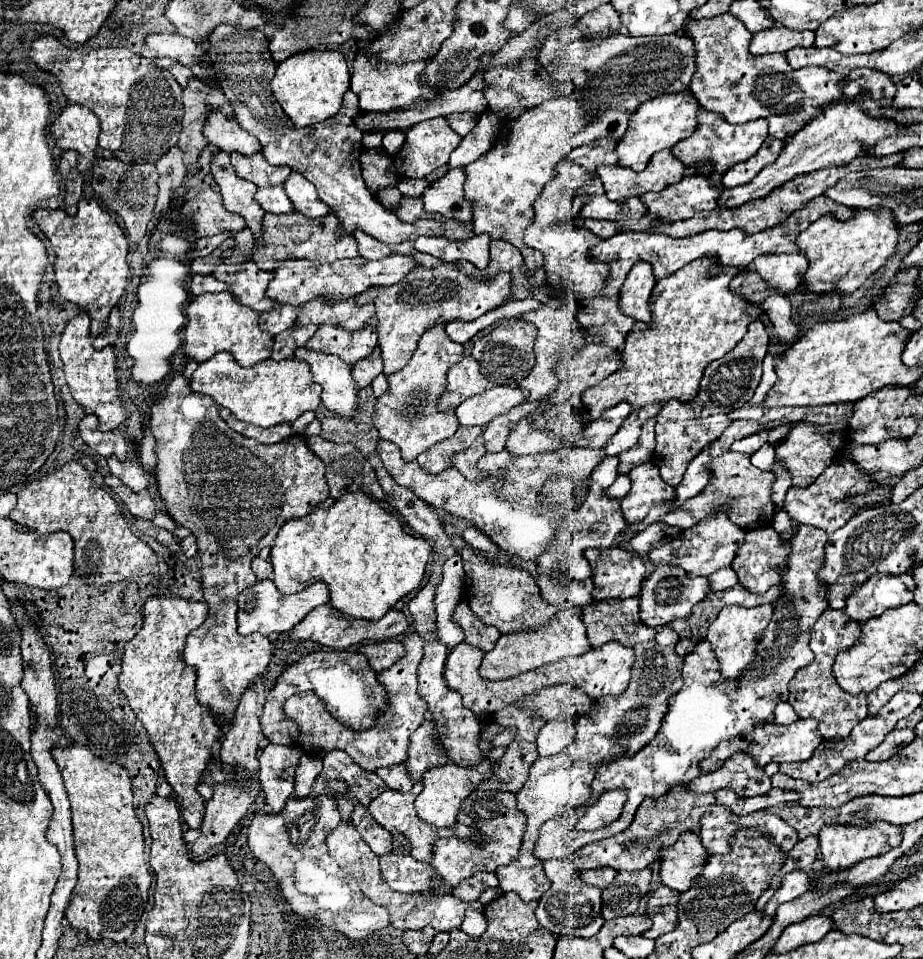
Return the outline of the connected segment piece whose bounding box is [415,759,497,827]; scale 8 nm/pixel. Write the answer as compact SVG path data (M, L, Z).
M487 759L487 761L481 761L473 767L461 767L453 761L449 761L447 765L439 765L435 769L429 769L425 775L423 775L423 785L425 789L417 795L415 799L415 809L419 813L419 817L435 827L451 827L455 825L455 817L457 817L457 811L459 811L459 805L465 797L469 797L477 785L479 785L479 779L489 779L493 775L493 767L495 767L497 761L493 759Z

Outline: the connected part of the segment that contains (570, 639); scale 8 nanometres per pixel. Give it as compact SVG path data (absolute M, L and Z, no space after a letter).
M551 623L551 625L543 625L539 629L527 629L527 631L517 631L517 633L507 633L501 635L495 649L485 653L483 663L481 663L481 677L491 681L504 680L515 677L519 673L555 663L563 657L571 657L571 655L583 655L591 649L585 629L583 625L569 625L569 623Z

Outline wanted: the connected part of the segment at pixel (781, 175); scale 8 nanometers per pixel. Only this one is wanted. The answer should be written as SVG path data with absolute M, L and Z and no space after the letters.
M833 105L831 109L825 109L819 113L811 123L807 123L797 137L791 137L779 155L779 159L767 167L761 169L761 173L755 177L755 181L749 181L747 185L739 185L735 189L723 189L717 207L719 209L735 209L745 205L747 201L767 197L773 189L781 187L783 183L795 179L803 173L813 173L825 167L841 167L847 165L851 159L859 157L867 145L873 145L877 137L887 137L895 131L903 129L901 125L891 125L891 121L871 121L871 117L863 117L859 113L859 105Z

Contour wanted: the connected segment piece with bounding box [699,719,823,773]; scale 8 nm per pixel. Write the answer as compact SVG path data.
M797 719L791 725L775 725L769 721L757 723L755 729L749 735L739 735L733 741L727 741L723 745L717 745L709 757L705 757L703 761L699 761L699 767L703 769L703 773L711 773L715 769L719 769L719 765L723 765L723 761L727 757L731 757L731 753L735 751L747 751L755 757L755 761L759 761L759 765L767 765L769 761L777 761L777 763L793 763L793 761L807 761L815 747L821 743L821 733L817 729L817 721L815 719Z

